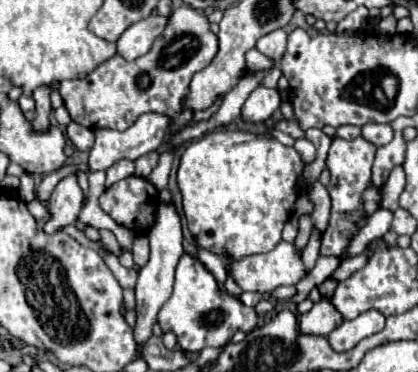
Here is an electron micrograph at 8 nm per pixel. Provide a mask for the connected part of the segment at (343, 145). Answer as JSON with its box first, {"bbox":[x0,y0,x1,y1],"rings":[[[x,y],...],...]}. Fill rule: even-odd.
{"bbox":[320,136,376,256],"rings":[[[362,136],[356,140],[344,140],[344,138],[332,140],[332,146],[330,146],[328,158],[326,158],[326,166],[330,170],[328,192],[332,196],[332,216],[330,216],[330,226],[322,236],[320,254],[340,256],[344,252],[344,248],[348,246],[352,234],[356,234],[358,228],[366,224],[366,220],[362,218],[362,192],[370,184],[374,152],[376,152],[376,146],[366,142]]]}

